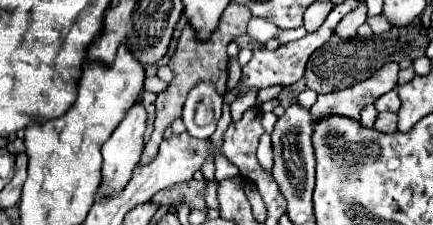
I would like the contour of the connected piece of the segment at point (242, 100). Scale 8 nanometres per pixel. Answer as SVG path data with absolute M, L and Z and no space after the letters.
M248 91L242 95L237 95L236 99L230 105L232 121L237 122L241 119L243 113L257 103L257 94L259 91Z

